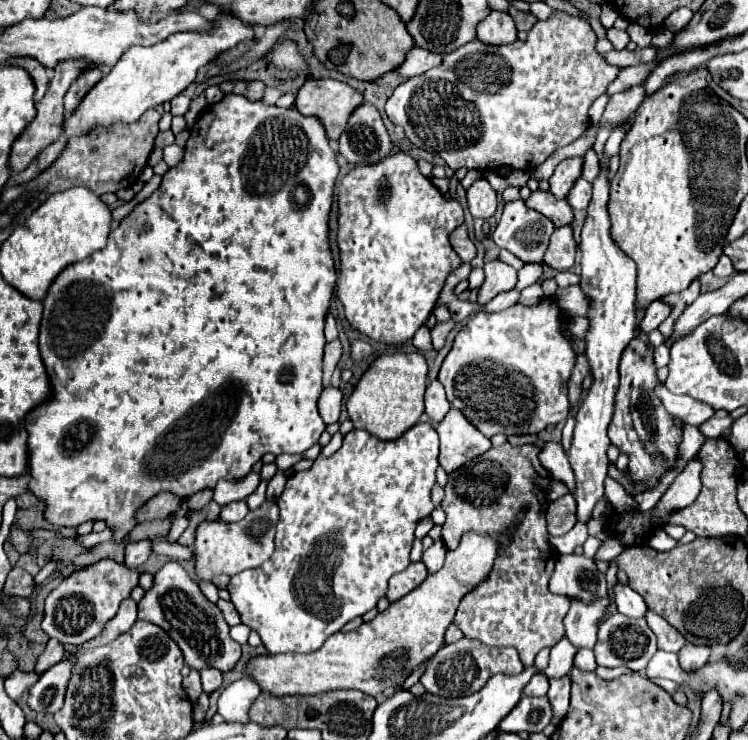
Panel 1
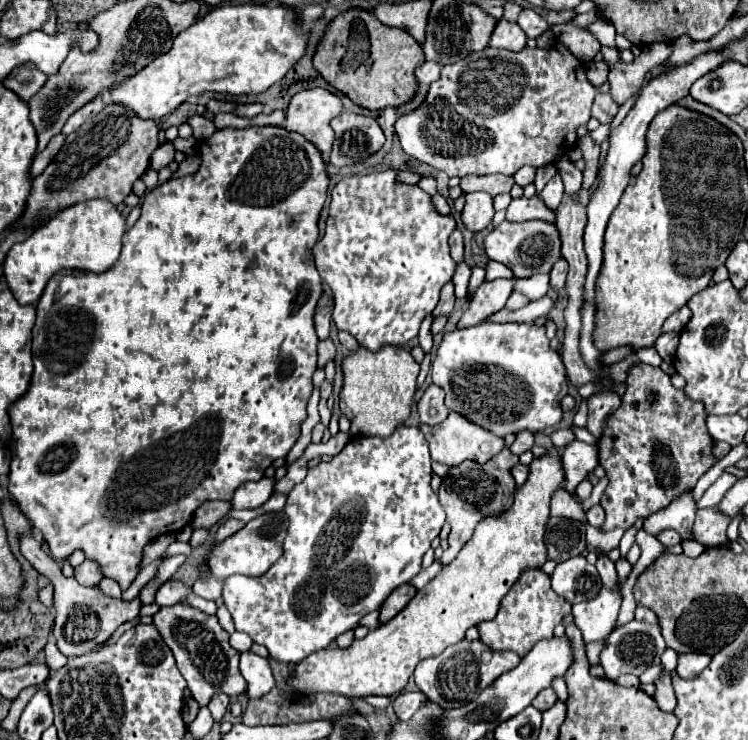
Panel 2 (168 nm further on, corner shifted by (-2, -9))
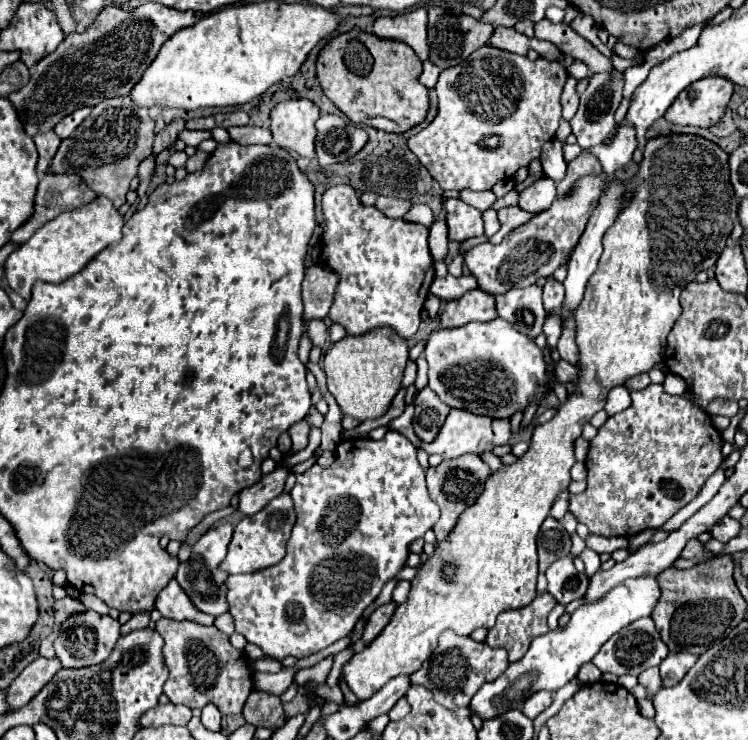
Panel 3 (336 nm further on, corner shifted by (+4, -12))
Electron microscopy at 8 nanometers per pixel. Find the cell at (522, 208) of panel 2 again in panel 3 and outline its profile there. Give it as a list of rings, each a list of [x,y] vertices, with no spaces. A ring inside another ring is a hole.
[[[506,206],[502,210],[498,210],[498,220],[500,220],[500,230],[490,238],[492,244],[500,244],[502,238],[512,232],[514,228],[518,228],[520,224],[526,224],[534,214],[532,212],[524,212],[520,206]]]

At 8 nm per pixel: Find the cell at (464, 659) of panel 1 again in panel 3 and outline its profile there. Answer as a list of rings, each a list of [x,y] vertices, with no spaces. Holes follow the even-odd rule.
[[[450,630],[440,636],[440,644],[436,650],[440,652],[428,658],[422,668],[410,676],[410,682],[426,686],[434,694],[434,700],[444,708],[468,706],[480,686],[496,680],[510,664],[504,648],[490,648],[488,644],[474,642],[470,636],[456,636]]]

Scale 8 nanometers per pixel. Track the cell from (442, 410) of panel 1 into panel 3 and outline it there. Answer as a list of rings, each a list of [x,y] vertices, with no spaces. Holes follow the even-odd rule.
[[[428,386],[422,388],[414,400],[416,412],[414,412],[414,432],[424,440],[430,442],[436,438],[436,432],[440,430],[440,426],[444,424],[450,408],[440,402],[440,398],[436,396],[436,392],[432,392]]]

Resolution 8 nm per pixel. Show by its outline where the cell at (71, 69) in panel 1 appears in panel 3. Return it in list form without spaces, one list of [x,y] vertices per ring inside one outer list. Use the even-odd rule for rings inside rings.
[[[144,2],[128,12],[118,6],[104,8],[84,32],[68,34],[52,54],[36,64],[30,82],[8,96],[26,134],[34,138],[36,132],[50,132],[64,116],[82,106],[96,106],[104,98],[126,96],[158,56],[162,44],[174,32],[194,22],[194,12],[164,8],[164,4],[156,2]]]

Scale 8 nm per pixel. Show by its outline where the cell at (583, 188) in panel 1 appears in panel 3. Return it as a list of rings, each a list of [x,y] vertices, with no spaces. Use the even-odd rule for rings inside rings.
[[[554,138],[552,142],[544,144],[540,162],[542,162],[542,168],[544,168],[544,176],[548,176],[548,178],[554,180],[554,182],[564,180],[568,164],[566,164],[566,160],[564,160],[564,154],[562,154],[562,142],[560,142],[560,140]]]

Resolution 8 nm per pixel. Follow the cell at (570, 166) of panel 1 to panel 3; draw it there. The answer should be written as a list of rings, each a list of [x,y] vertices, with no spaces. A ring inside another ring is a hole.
[[[540,178],[520,192],[518,206],[528,212],[544,212],[544,208],[550,208],[554,200],[556,200],[556,184],[548,178]]]

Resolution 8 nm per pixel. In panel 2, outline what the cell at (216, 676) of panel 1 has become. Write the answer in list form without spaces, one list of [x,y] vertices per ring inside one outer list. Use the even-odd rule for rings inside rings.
[[[220,693],[220,695],[214,695],[214,697],[212,697],[212,701],[208,703],[208,709],[210,709],[214,721],[222,721],[222,717],[224,717],[228,705],[230,705],[230,699],[228,699],[226,695]]]

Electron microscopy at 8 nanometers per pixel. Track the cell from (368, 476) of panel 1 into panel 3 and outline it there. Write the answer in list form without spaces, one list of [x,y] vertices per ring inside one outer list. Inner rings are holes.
[[[388,430],[382,440],[342,440],[336,446],[332,466],[322,468],[314,464],[304,474],[298,474],[290,490],[296,524],[284,560],[256,574],[228,576],[224,584],[228,592],[228,612],[234,618],[236,632],[260,646],[262,652],[274,660],[284,660],[286,656],[306,658],[348,636],[362,612],[378,598],[384,584],[396,578],[406,566],[410,544],[424,538],[440,518],[438,506],[428,496],[424,470],[416,454],[418,448],[400,436],[400,432]]]

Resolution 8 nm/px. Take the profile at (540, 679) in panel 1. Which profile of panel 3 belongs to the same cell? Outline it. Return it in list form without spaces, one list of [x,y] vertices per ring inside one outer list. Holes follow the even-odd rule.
[[[536,692],[536,694],[532,694],[526,702],[524,702],[524,706],[522,706],[522,712],[530,718],[530,720],[534,720],[538,714],[542,714],[548,706],[552,704],[552,692]]]

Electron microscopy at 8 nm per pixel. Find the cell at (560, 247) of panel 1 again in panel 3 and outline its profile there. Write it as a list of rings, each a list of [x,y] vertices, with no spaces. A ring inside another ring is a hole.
[[[548,278],[544,284],[544,308],[550,314],[552,310],[558,310],[564,302],[564,286],[556,278]]]

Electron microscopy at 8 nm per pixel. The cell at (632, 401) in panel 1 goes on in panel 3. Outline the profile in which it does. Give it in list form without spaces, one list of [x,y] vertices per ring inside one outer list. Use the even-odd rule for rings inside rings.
[[[650,384],[632,392],[632,406],[610,416],[598,430],[596,438],[590,442],[586,456],[588,488],[586,492],[570,498],[568,510],[574,512],[592,534],[602,536],[634,536],[646,528],[662,526],[682,506],[696,498],[706,478],[720,466],[720,448],[722,436],[712,426],[710,416],[704,410],[700,410],[684,396],[666,394],[662,384]]]

